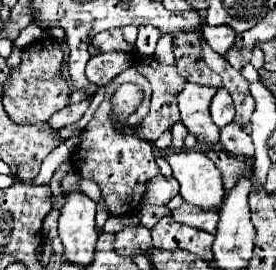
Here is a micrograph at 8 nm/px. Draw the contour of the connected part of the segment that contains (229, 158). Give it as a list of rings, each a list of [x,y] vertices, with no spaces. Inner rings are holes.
[[[209,148],[205,150],[205,154],[215,162],[215,166],[221,170],[221,176],[223,176],[223,186],[225,188],[231,188],[237,180],[239,180],[239,174],[247,174],[251,178],[251,170],[247,170],[243,166],[243,160],[233,156],[233,154],[225,154],[225,150],[217,150],[217,148]]]

